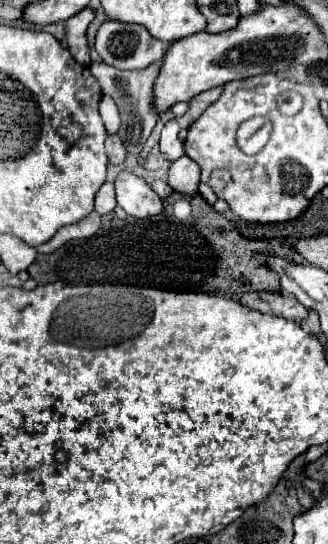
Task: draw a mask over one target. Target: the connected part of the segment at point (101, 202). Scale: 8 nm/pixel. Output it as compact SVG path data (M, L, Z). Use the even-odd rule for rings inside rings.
M105 182L105 184L99 188L97 196L95 196L95 210L97 210L101 216L105 216L105 214L113 212L115 204L117 204L117 202L115 202L115 186L113 186L111 182Z

